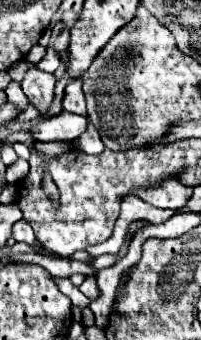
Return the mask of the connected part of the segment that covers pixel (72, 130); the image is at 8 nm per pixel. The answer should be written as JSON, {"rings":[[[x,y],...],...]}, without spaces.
{"rings":[[[61,112],[55,118],[47,118],[31,128],[31,134],[39,142],[73,142],[87,128],[87,118],[71,112]]]}

